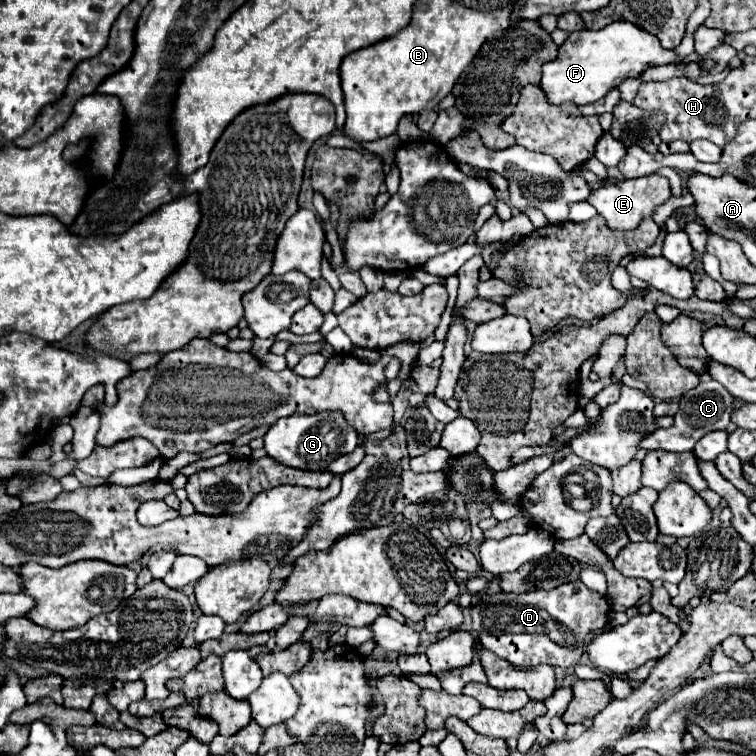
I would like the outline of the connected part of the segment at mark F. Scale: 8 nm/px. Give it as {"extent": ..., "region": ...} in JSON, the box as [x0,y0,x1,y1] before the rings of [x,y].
{"extent":[540,22,678,106],"region":[[[612,22],[600,30],[578,30],[572,32],[560,46],[556,60],[542,66],[540,88],[548,102],[560,106],[564,102],[590,104],[604,98],[612,88],[620,86],[628,76],[638,76],[646,68],[670,64],[678,60],[678,54],[664,50],[656,36],[632,26],[630,22]]]}

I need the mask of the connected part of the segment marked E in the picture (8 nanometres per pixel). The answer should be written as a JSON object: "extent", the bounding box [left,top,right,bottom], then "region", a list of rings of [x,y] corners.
{"extent":[588,172,670,230],"region":[[[652,172],[642,178],[634,180],[622,180],[618,184],[606,184],[598,192],[592,192],[588,196],[588,202],[598,210],[598,214],[608,222],[612,230],[632,230],[636,228],[644,218],[652,218],[654,210],[662,206],[670,198],[670,186],[668,178]]]}

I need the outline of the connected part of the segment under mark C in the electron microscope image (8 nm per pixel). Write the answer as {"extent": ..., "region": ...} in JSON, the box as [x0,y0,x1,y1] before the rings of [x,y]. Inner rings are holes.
{"extent":[640,380,736,452],"region":[[[708,380],[708,382],[700,382],[694,390],[686,392],[680,398],[680,410],[674,416],[674,426],[672,428],[658,428],[656,434],[652,434],[652,438],[644,438],[644,442],[640,442],[640,448],[646,450],[670,450],[670,452],[686,452],[686,450],[694,450],[696,442],[714,430],[724,430],[730,424],[730,416],[736,408],[736,400],[732,400],[730,392],[720,386],[720,382],[716,380]]]}

